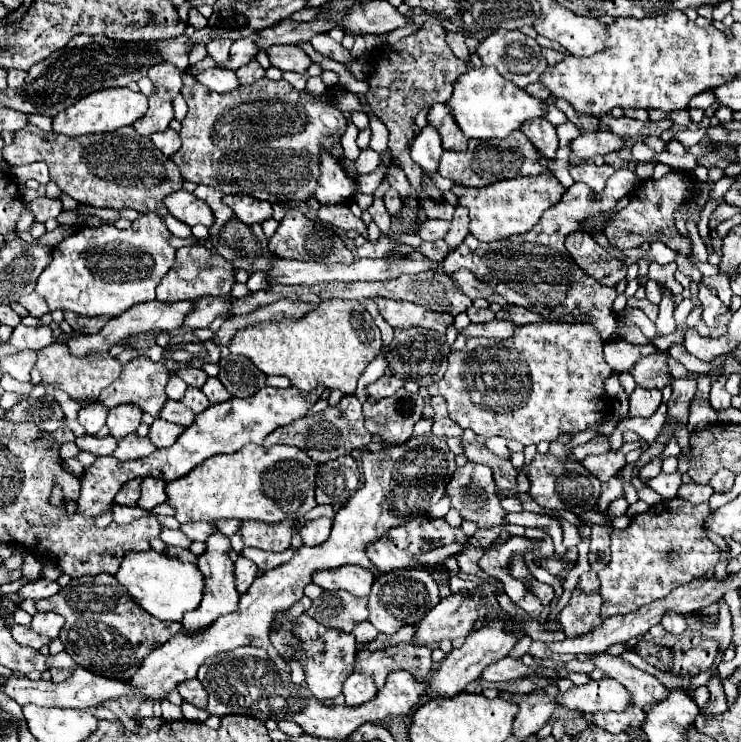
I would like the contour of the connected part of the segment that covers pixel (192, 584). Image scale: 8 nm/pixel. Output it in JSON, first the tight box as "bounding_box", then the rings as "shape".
{"bounding_box":[114,549,204,621],"shape":[[[152,549],[126,553],[114,577],[118,579],[120,585],[128,589],[128,595],[134,603],[146,609],[156,619],[180,621],[186,611],[196,609],[202,601],[202,589],[204,589],[202,573],[190,563],[182,563]]]}

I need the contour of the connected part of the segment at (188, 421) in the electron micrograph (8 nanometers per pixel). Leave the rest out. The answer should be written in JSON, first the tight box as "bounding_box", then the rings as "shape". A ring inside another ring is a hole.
{"bounding_box":[160,401,194,427],"shape":[[[166,401],[166,405],[162,407],[162,413],[160,413],[162,419],[166,421],[172,421],[176,425],[182,425],[182,427],[190,427],[194,423],[194,413],[182,405],[180,401]]]}

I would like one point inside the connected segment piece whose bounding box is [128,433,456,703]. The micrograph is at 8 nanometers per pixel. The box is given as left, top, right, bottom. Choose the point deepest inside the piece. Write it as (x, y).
(422, 468)

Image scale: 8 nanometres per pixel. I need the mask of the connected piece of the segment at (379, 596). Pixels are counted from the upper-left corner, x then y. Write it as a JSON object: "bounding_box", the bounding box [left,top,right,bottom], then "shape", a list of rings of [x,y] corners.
{"bounding_box":[368,569,440,635],"shape":[[[400,569],[398,573],[386,573],[374,581],[372,591],[368,595],[368,611],[370,611],[368,621],[380,633],[392,635],[402,625],[418,625],[424,613],[432,609],[438,601],[440,601],[438,585],[424,569]]]}

